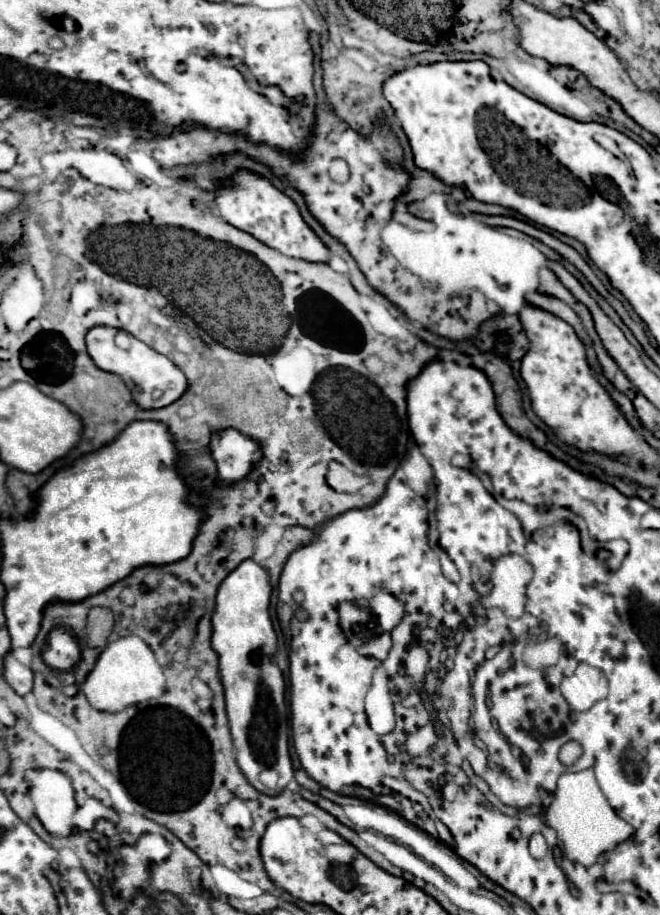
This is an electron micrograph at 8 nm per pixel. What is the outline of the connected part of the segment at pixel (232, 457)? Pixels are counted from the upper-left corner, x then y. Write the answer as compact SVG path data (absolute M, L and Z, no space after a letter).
M235 428L217 430L209 438L209 454L217 464L217 484L233 486L247 478L263 458L261 442Z

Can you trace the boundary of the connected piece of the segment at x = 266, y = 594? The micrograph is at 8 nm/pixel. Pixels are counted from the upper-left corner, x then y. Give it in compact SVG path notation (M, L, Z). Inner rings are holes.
M253 560L241 562L219 586L217 604L213 612L213 636L211 646L219 654L219 674L225 688L225 704L227 716L233 736L233 746L237 750L237 764L251 786L255 786L263 794L279 794L291 780L293 780L293 766L289 758L289 744L287 744L287 708L285 708L285 682L281 668L277 666L275 652L277 652L277 634L273 630L269 618L269 602L271 602L271 584L269 574L263 566ZM265 768L275 768L279 772L279 782L273 790L259 782L259 774Z

